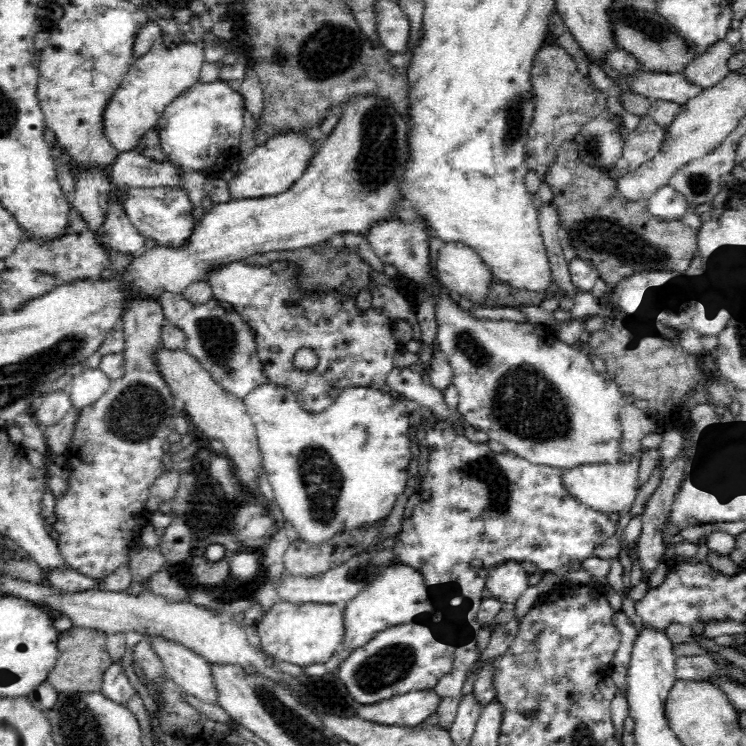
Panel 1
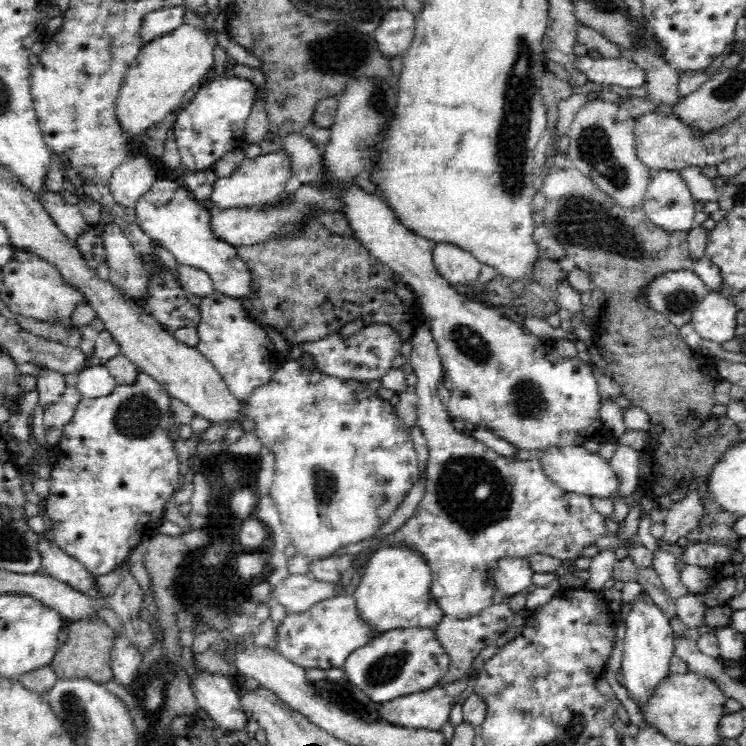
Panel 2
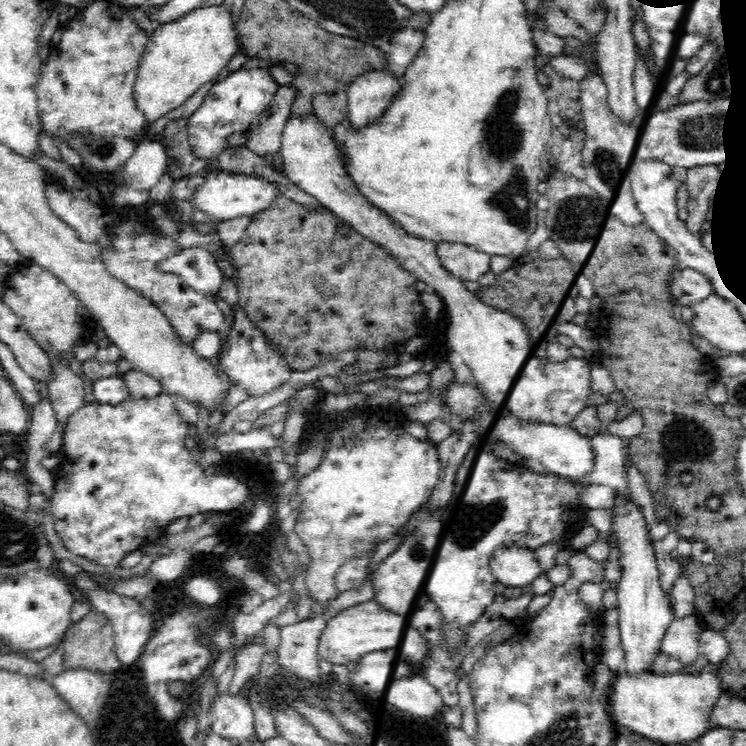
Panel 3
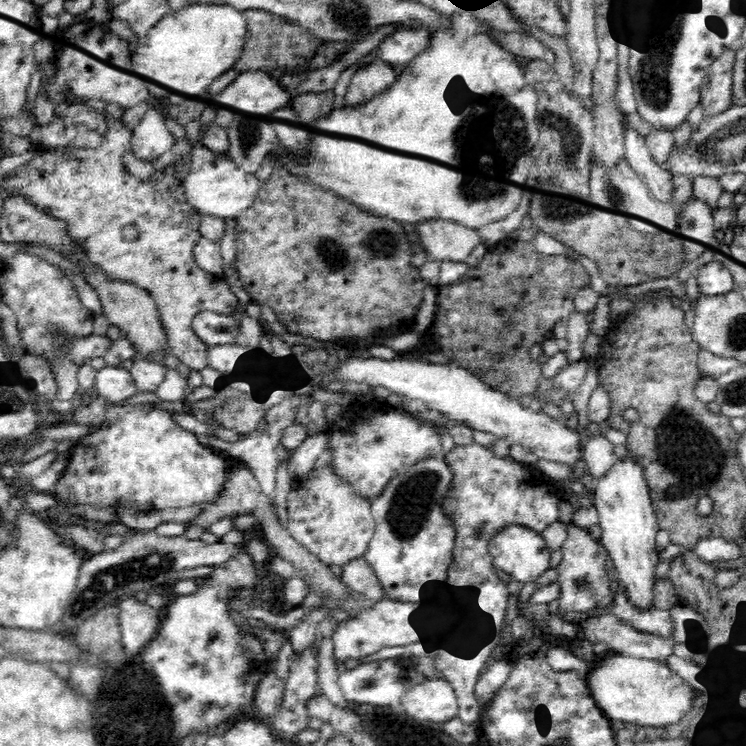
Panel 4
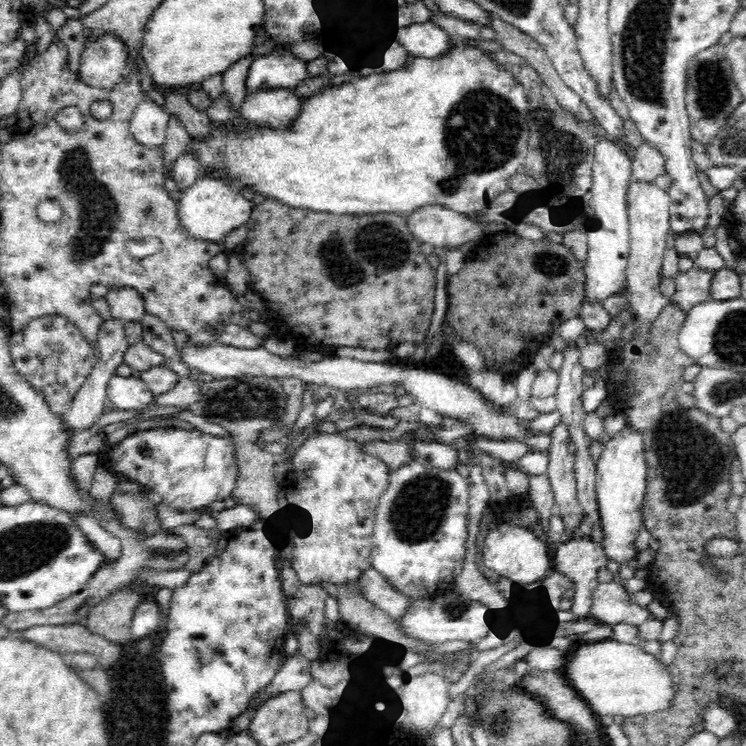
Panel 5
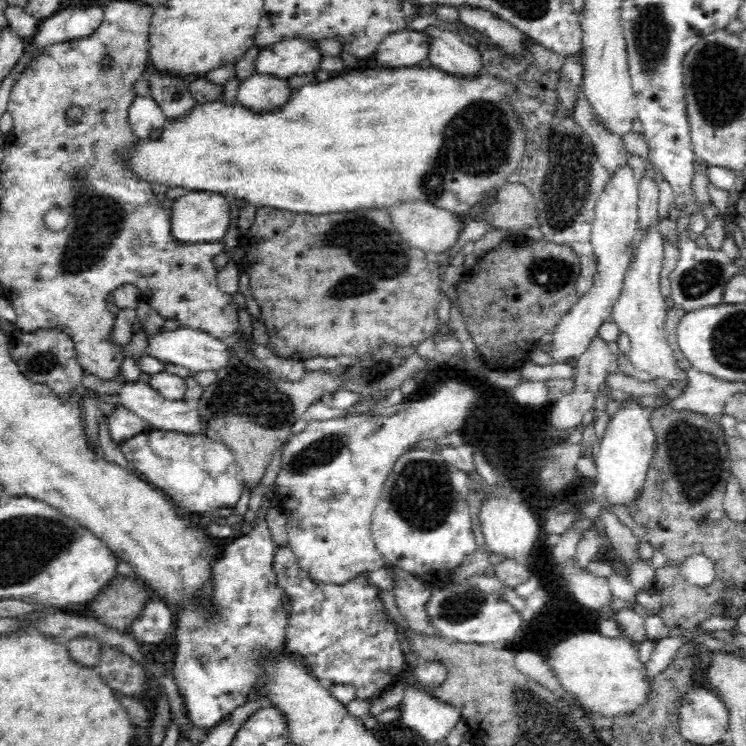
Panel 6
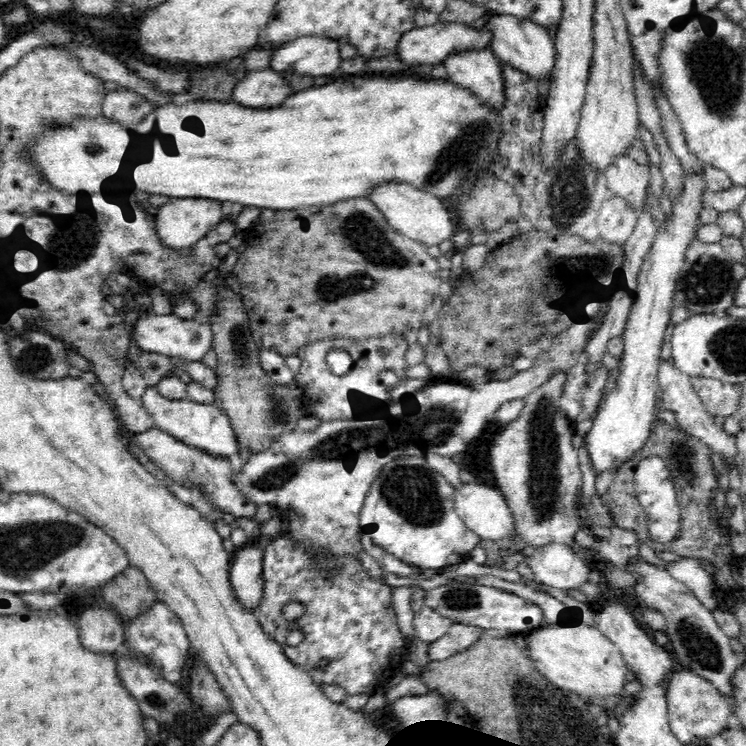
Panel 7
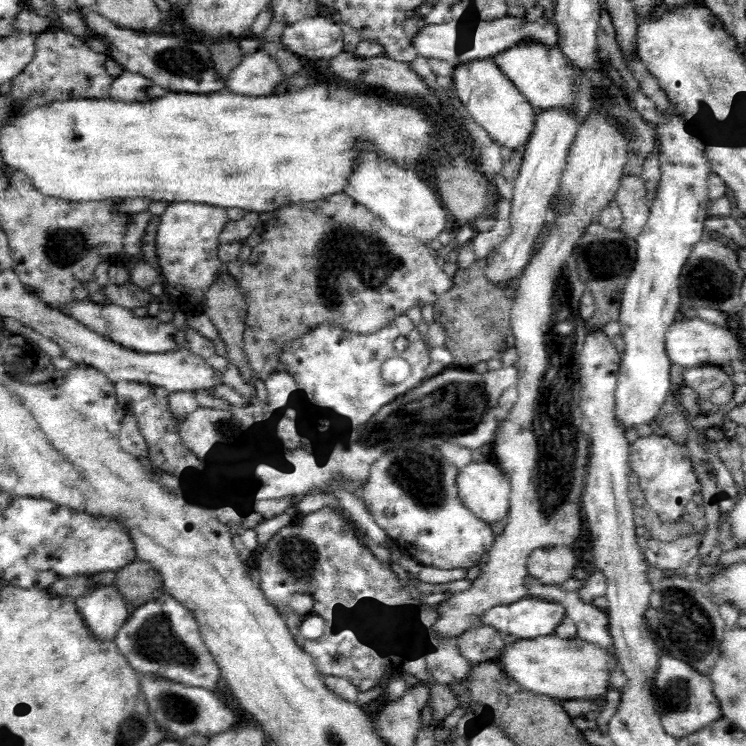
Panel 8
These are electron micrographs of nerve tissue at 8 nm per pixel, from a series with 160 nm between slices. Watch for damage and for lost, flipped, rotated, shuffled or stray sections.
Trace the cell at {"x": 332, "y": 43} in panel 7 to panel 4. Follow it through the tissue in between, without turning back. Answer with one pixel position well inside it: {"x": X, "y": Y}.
{"x": 252, "y": 94}

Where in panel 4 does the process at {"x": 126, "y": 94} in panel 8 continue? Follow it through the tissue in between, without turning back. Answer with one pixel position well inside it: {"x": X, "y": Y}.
{"x": 150, "y": 139}

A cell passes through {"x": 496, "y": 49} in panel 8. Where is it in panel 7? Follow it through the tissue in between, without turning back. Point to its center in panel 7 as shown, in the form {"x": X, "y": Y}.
{"x": 428, "y": 45}

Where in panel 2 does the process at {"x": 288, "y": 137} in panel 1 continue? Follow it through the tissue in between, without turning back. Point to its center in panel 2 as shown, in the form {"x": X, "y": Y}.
{"x": 259, "y": 181}

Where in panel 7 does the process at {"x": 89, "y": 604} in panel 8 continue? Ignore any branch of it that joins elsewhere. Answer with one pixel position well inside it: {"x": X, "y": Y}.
{"x": 101, "y": 630}

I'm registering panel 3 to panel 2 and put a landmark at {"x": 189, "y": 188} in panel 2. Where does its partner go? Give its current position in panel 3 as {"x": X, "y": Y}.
{"x": 195, "y": 189}

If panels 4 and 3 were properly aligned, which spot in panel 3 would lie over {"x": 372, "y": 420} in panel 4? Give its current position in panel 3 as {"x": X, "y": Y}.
{"x": 387, "y": 439}

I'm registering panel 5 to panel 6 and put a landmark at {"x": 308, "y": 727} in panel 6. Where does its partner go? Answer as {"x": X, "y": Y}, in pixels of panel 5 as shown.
{"x": 304, "y": 726}

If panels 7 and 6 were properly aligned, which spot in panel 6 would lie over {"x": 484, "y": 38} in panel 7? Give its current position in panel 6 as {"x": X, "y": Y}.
{"x": 480, "y": 41}

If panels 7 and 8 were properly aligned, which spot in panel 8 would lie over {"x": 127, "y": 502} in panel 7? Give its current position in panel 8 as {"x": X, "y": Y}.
{"x": 123, "y": 503}

